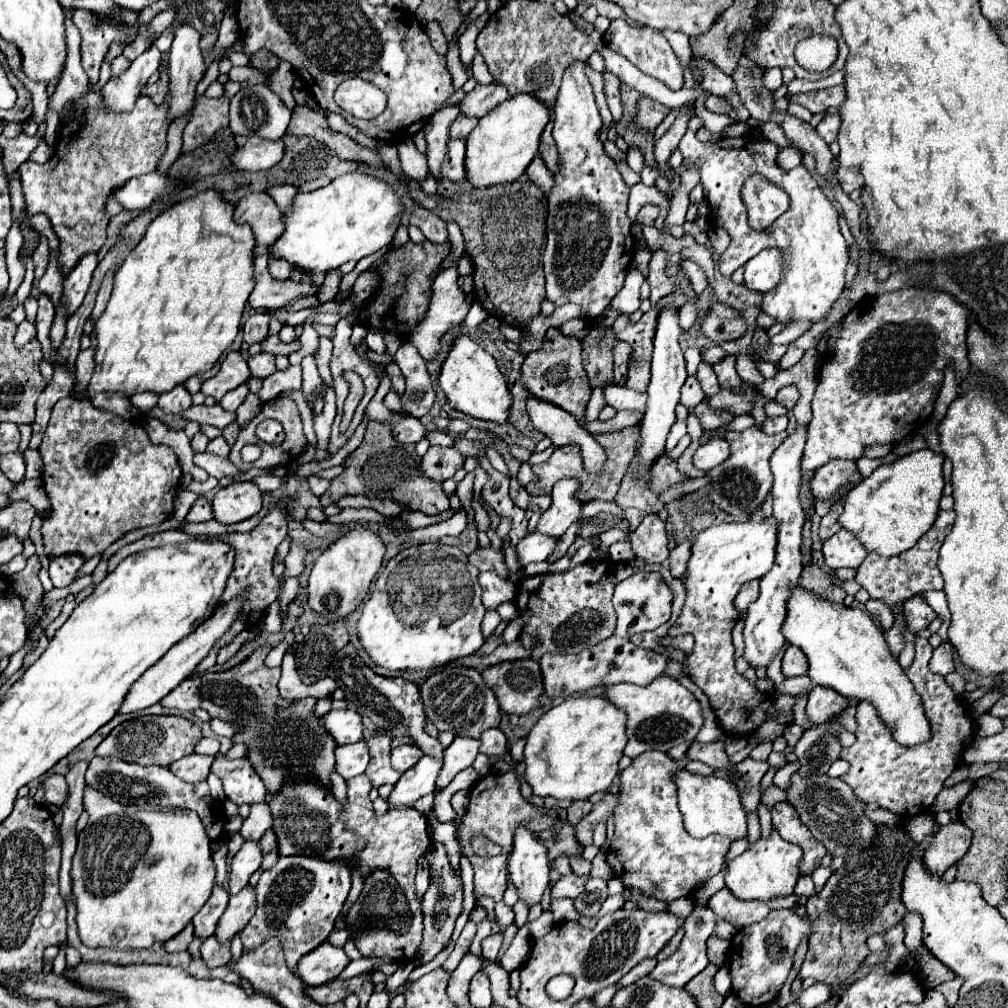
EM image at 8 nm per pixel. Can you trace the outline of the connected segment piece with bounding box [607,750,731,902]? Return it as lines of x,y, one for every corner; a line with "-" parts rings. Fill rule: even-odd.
643,752
619,776
619,804
613,810
615,832
607,852
607,864
625,888
637,888
645,896
673,902
689,896
717,872
723,870
731,840
721,834
693,838
683,828
677,808
677,788
673,774
685,768
685,760
673,760
665,752

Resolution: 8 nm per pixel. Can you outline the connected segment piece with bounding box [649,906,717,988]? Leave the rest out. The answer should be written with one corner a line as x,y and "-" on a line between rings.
695,906
691,916
683,920
685,936
679,950
671,954
667,960
657,962
649,976
667,986
683,988
693,976
697,976
709,964
705,954
705,942
713,932
715,922
717,918
707,906

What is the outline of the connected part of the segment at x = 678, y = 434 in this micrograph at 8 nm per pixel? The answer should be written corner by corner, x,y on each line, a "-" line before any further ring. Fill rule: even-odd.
675,422
673,424
673,428
671,428
671,432
669,432
669,436
667,436
667,450
671,450
671,448
675,448
677,446
677,442
683,438
687,434
687,426
685,426
685,422

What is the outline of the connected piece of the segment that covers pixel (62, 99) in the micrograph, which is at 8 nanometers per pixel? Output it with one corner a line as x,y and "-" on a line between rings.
73,6
65,10
65,42
67,42
67,62
65,62
65,70
61,76
61,82
51,98
51,108
55,114
59,114
59,110
65,106
67,100
77,100
83,94
91,92
91,90
101,90
109,81
111,76
111,62
104,60
101,68
103,69
96,84
91,84
83,66
81,66
81,38
79,38
79,30
75,30
75,26
71,24
71,10
75,10

